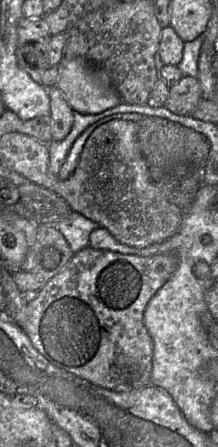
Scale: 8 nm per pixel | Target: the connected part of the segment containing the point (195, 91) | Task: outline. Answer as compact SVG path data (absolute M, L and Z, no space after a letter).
M183 76L169 88L164 107L177 115L190 115L200 99L202 90L197 77Z

